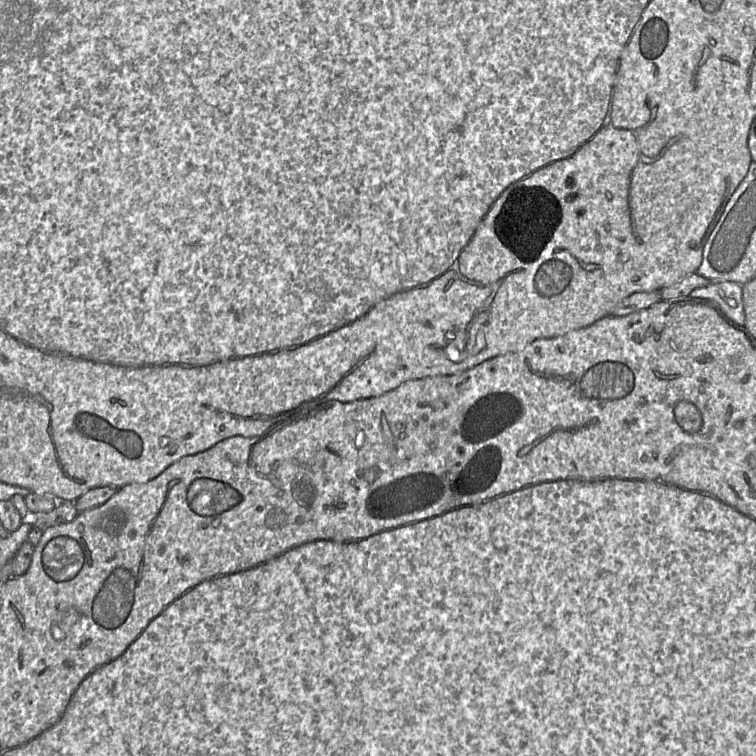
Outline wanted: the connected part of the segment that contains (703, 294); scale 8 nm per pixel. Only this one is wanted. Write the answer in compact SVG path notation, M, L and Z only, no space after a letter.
M714 281L694 289L691 298L714 301L727 318L739 326L745 327L745 312L742 299L742 286L736 282Z

